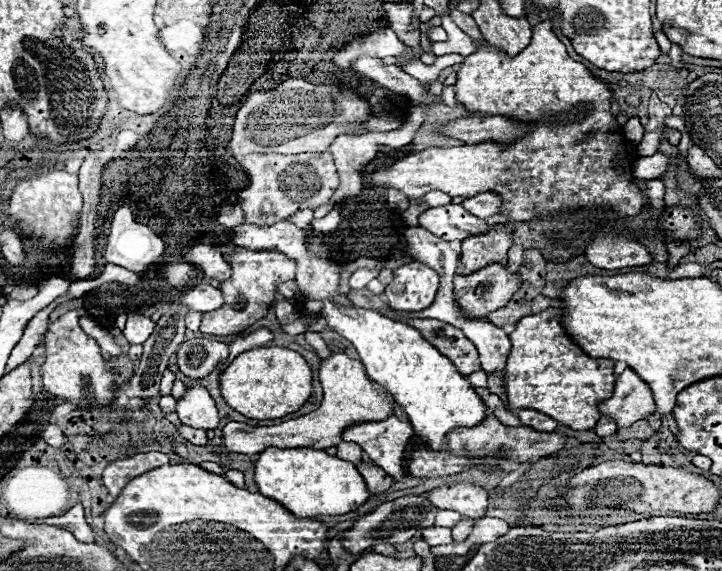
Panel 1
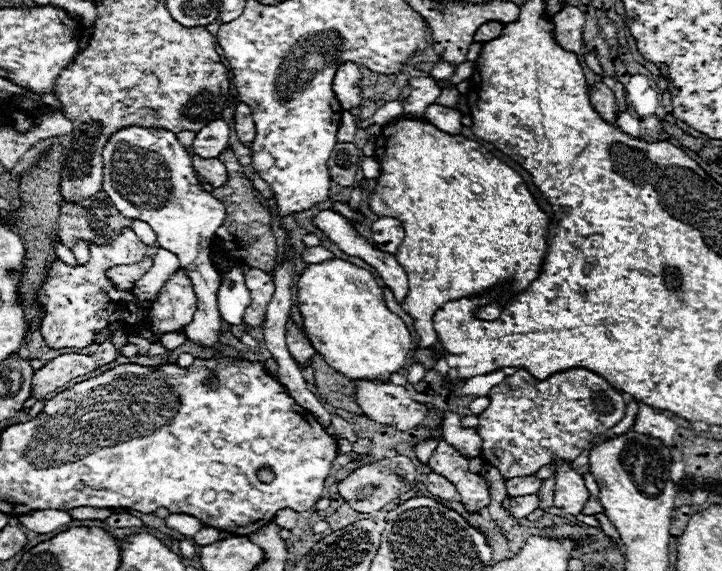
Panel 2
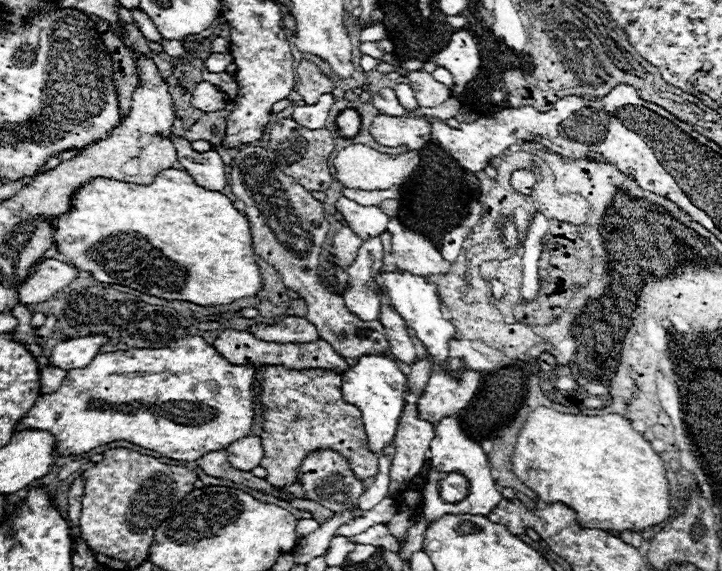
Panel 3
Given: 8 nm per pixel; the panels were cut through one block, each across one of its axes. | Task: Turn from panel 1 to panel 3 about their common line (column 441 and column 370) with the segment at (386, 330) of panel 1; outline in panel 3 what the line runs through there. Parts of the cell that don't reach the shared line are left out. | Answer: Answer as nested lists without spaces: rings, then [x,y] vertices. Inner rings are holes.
[[[364,354],[358,358],[348,372],[342,374],[342,396],[344,400],[356,404],[362,412],[364,432],[368,436],[368,448],[372,452],[382,452],[384,446],[394,438],[398,420],[404,410],[406,376],[400,372],[396,360],[388,354]]]

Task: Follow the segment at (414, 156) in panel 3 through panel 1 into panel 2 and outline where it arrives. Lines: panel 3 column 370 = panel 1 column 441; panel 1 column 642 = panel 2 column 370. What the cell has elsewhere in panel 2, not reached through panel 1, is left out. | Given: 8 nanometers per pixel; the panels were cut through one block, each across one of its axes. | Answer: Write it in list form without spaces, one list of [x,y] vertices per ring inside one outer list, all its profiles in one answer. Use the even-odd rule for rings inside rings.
[[[400,118],[382,128],[376,138],[374,158],[380,162],[382,170],[368,204],[374,214],[396,216],[404,224],[406,238],[394,256],[408,276],[408,296],[402,308],[414,320],[414,328],[420,336],[420,348],[438,342],[432,318],[446,302],[482,296],[498,284],[510,284],[511,294],[504,294],[498,301],[475,312],[479,319],[496,320],[504,304],[514,294],[524,292],[530,282],[540,276],[548,250],[548,214],[538,206],[524,178],[508,164],[500,162],[484,146],[464,136],[450,136],[418,118]]]

